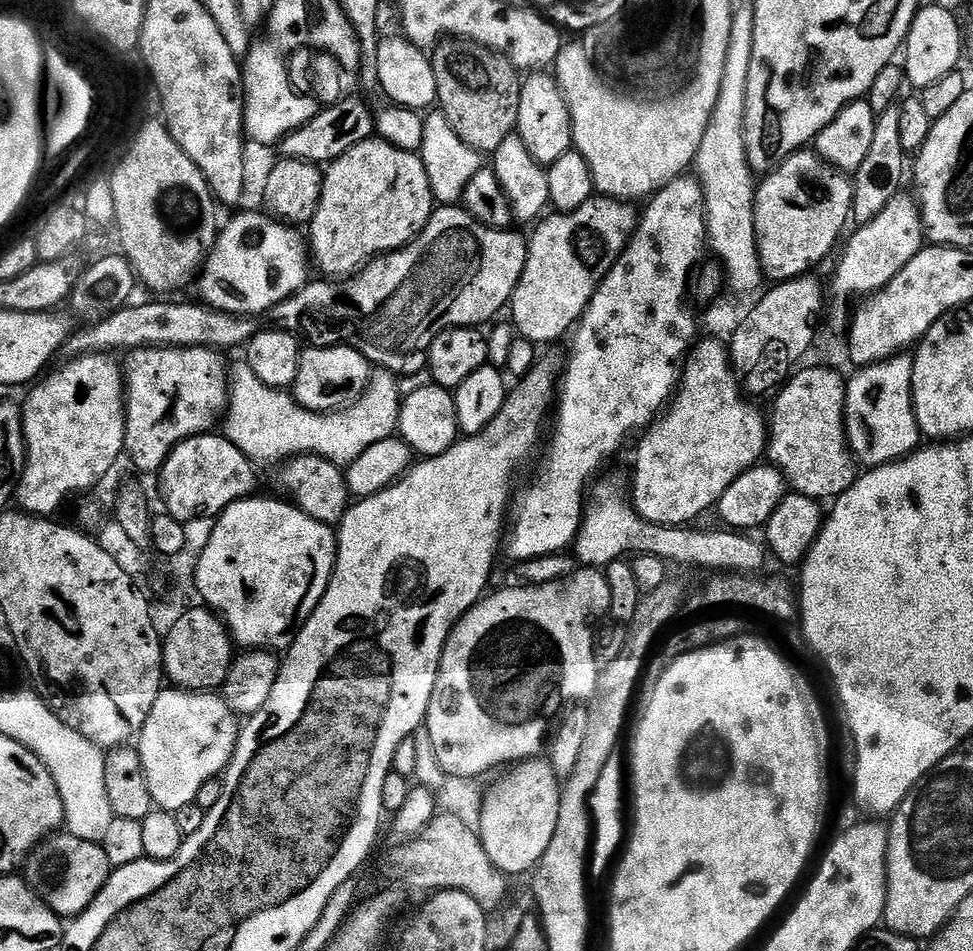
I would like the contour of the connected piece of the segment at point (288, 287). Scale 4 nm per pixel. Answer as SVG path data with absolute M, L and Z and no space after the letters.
M260 210L241 211L239 215L234 217L225 228L223 225L219 229L216 244L205 261L198 278L198 285L200 284L200 292L204 295L202 300L207 307L217 308L220 312L263 314L293 292L300 291L309 276L307 270L304 269L300 244L296 241L295 234L287 232L292 230Z

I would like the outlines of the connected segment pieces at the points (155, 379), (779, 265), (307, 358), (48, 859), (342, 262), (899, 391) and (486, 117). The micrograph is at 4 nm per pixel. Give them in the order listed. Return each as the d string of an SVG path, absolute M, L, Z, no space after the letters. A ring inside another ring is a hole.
M149 346L127 353L126 403L124 405L124 452L140 472L159 473L176 444L192 436L203 436L212 427L216 415L230 403L230 384L220 377L217 353L211 348Z
M797 150L783 157L765 176L755 189L753 206L756 250L763 271L773 272L776 278L811 273L815 264L831 254L836 239L845 235L844 227L850 224L852 180L815 150Z
M337 346L334 348L305 347L300 354L300 365L294 385L294 400L299 407L307 408L309 412L335 412L337 408L349 407L364 395L370 381L370 365L368 360L358 350Z
M67 830L49 834L28 854L22 876L33 892L61 918L75 918L96 901L114 867L100 844L86 842Z
M369 138L343 152L327 165L320 205L312 216L312 256L328 278L347 278L360 271L369 260L404 247L424 229L434 211L431 183L421 157L416 152L396 148L381 138Z
M897 354L878 364L869 364L859 369L853 380L846 384L846 402L844 403L844 432L848 436L848 447L857 465L865 469L881 468L883 464L892 464L911 456L922 444L922 433L916 421L916 411L912 405L912 362L908 354Z
M479 46L473 47L471 50L473 51L472 56L468 52L460 52L457 56L435 57L438 108L448 119L448 124L461 142L479 154L486 154L486 152L493 154L502 146L502 142L505 142L508 136L516 132L522 80L521 77L516 77L519 76L517 69L513 68L506 56L493 54Z

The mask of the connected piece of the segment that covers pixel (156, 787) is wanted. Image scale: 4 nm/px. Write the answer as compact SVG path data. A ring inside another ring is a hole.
M175 686L161 690L138 737L138 751L142 766L146 770L146 782L150 786L152 803L166 812L179 812L188 804L196 803L198 790L206 782L217 779L227 769L236 750L236 740L240 737L241 725L236 713L230 710L223 695L212 692L190 692Z

